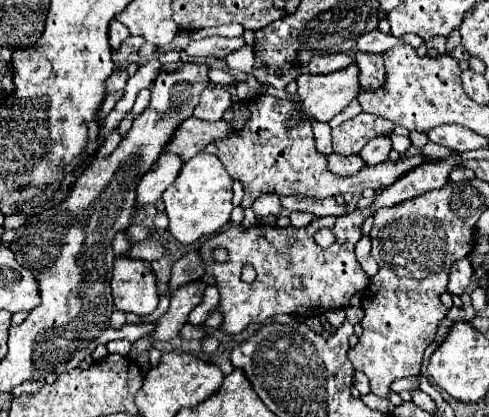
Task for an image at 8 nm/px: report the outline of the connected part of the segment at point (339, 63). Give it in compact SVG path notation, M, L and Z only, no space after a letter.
M339 53L339 55L315 55L311 57L309 61L309 73L333 73L333 71L339 71L347 65L351 65L353 59L345 53Z

